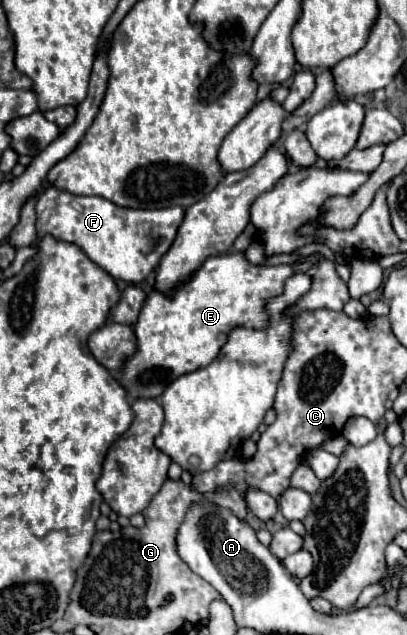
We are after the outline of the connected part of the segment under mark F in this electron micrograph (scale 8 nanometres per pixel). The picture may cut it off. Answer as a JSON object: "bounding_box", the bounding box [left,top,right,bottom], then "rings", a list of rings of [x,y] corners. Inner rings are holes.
{"bounding_box":[36,186,184,284],"rings":[[[54,186],[38,196],[36,204],[38,238],[52,234],[60,240],[78,244],[92,262],[102,266],[114,280],[140,284],[158,266],[160,258],[172,246],[180,222],[184,220],[182,206],[160,210],[132,210],[116,206],[100,196],[76,196]]]}

